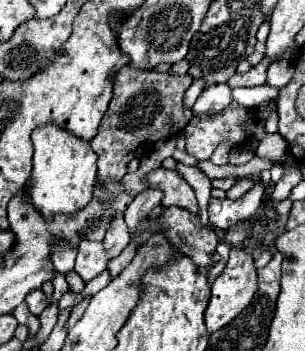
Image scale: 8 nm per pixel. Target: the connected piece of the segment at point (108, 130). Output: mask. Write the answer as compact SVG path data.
M124 66L122 70L112 74L112 84L114 84L114 96L104 114L104 128L98 128L98 134L90 142L92 150L98 156L100 184L122 180L122 176L126 174L126 164L132 158L142 156L148 148L154 146L154 142L180 134L192 118L192 112L182 106L184 90L192 84L192 80L188 80L188 74L172 76Z

